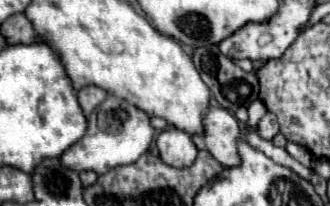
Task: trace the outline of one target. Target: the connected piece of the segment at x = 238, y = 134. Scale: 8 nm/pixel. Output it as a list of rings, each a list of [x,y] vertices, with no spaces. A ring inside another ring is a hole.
[[[214,107],[204,115],[206,133],[200,137],[192,137],[198,149],[208,149],[216,161],[224,167],[238,167],[238,143],[242,141],[242,129],[238,119],[222,107]]]

